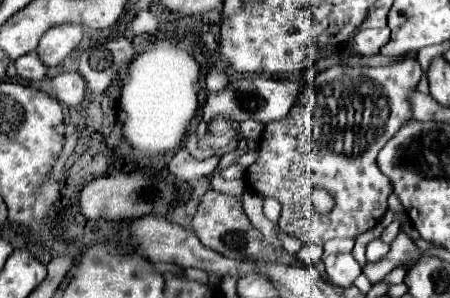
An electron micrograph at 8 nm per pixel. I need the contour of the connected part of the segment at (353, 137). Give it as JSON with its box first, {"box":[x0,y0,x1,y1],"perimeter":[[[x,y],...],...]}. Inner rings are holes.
{"box":[246,58,422,244],"perimeter":[[[406,58],[398,64],[390,64],[390,66],[376,66],[376,68],[370,68],[370,66],[332,66],[320,74],[316,74],[312,78],[312,82],[306,82],[302,88],[300,88],[300,94],[290,110],[290,114],[286,118],[282,118],[280,122],[270,122],[266,124],[266,130],[260,138],[260,148],[258,148],[258,158],[252,166],[248,166],[246,170],[246,184],[250,190],[254,190],[256,194],[264,196],[264,198],[274,198],[282,204],[282,212],[280,212],[280,218],[278,218],[278,226],[284,234],[288,236],[296,236],[302,244],[324,244],[326,240],[332,240],[332,238],[358,238],[362,232],[366,230],[372,230],[384,216],[386,212],[386,200],[388,196],[392,194],[392,182],[388,180],[388,176],[384,176],[376,164],[376,156],[378,152],[384,148],[384,142],[388,142],[408,120],[412,120],[412,104],[410,104],[410,94],[416,90],[418,82],[422,80],[422,68],[418,64],[416,58]],[[316,188],[328,188],[332,190],[332,194],[336,194],[336,210],[332,210],[332,214],[316,214],[316,210],[312,210],[312,204],[310,204],[310,198],[308,194]]]}

